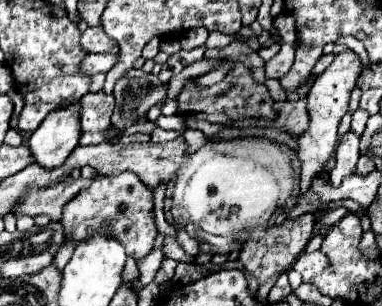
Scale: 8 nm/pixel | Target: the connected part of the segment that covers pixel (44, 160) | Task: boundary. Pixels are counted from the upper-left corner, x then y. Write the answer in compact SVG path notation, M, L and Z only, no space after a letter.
M79 101L71 103L69 107L59 107L51 111L37 131L29 137L29 147L37 165L47 169L63 165L69 153L79 145L81 139L81 113Z

